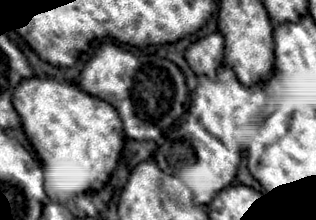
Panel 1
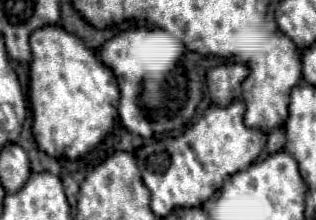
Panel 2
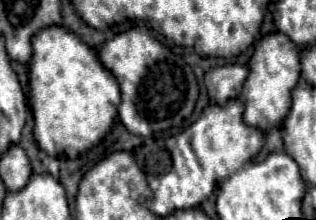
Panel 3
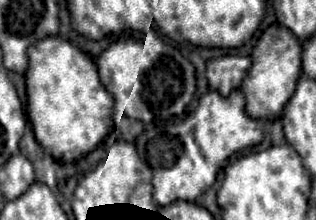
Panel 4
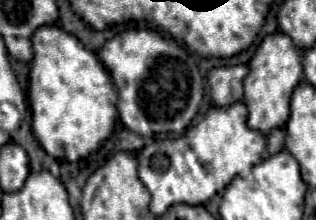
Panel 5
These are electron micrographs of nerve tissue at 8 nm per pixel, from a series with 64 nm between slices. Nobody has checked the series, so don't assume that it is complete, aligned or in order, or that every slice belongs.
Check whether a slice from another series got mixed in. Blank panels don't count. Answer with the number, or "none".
none

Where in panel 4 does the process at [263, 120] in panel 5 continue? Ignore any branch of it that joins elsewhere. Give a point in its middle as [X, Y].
[276, 61]

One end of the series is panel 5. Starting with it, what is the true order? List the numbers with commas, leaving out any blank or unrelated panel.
5, 2, 3, 1, 4

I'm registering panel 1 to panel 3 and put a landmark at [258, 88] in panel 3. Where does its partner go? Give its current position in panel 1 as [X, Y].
[238, 47]

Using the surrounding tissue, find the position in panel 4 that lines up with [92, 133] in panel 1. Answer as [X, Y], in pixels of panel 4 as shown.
[85, 110]

